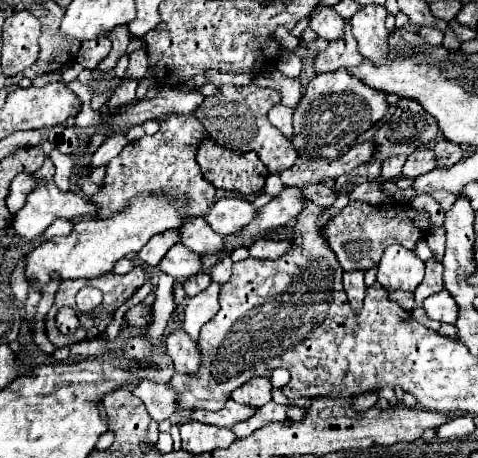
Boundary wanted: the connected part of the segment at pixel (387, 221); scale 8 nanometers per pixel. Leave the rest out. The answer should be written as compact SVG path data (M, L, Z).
M360 201L348 203L326 227L324 227L324 239L328 247L334 251L340 267L344 271L360 269L366 271L370 267L376 267L384 249L388 245L402 245L406 249L414 249L414 245L424 239L424 235L430 229L430 219L424 211L416 211L406 203L398 203L396 207L372 207Z

